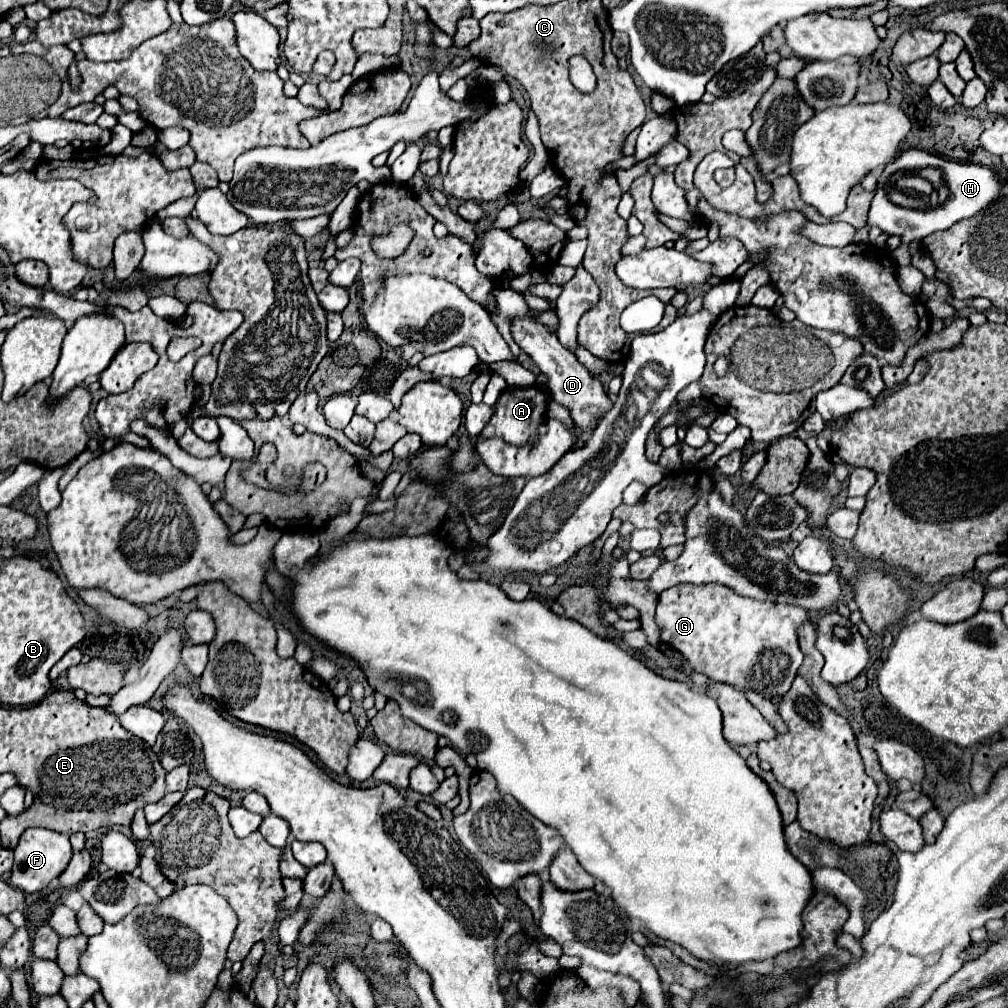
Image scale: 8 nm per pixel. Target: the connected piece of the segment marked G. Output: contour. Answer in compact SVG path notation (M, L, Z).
M710 583L710 585L676 585L660 593L658 607L656 607L656 623L662 629L662 641L676 651L680 651L690 665L714 681L730 683L738 689L752 689L766 699L778 699L782 697L794 677L798 667L802 665L802 651L798 647L798 633L796 629L810 619L810 615L804 609L798 609L796 605L776 605L768 601L756 601L750 597L736 595L732 589Z

